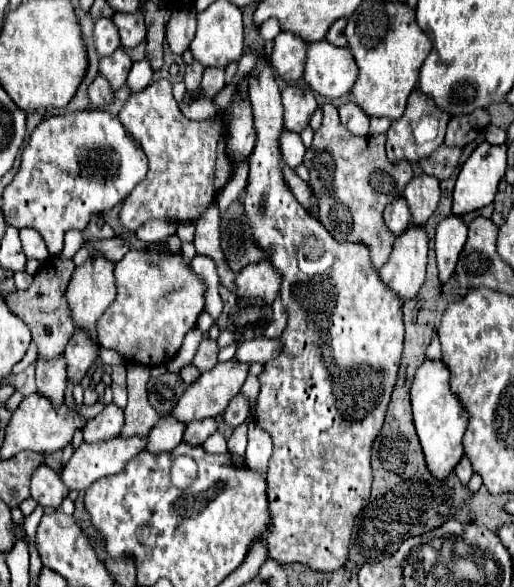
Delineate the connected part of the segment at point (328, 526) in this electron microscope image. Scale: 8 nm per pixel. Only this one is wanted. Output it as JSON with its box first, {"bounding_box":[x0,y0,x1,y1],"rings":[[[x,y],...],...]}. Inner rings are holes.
{"bounding_box":[243,59,403,571],"rings":[[[263,59],[259,63],[259,67],[251,69],[249,73],[249,97],[251,97],[251,105],[253,105],[253,117],[255,117],[255,131],[257,131],[257,143],[255,149],[249,157],[249,183],[247,189],[243,193],[243,203],[245,203],[245,215],[247,215],[247,223],[253,229],[253,237],[257,241],[259,247],[263,247],[265,251],[269,251],[269,263],[273,263],[275,269],[281,271],[283,275],[283,283],[281,283],[281,299],[287,307],[289,313],[289,321],[287,327],[281,335],[283,339],[283,351],[267,361],[265,371],[259,375],[261,381],[261,389],[259,389],[259,397],[257,397],[257,409],[255,409],[255,419],[257,423],[271,433],[273,437],[273,455],[269,459],[269,471],[267,471],[267,497],[269,497],[269,509],[271,509],[271,527],[267,531],[267,551],[269,557],[279,561],[279,563],[303,563],[311,569],[317,571],[335,571],[339,567],[343,567],[343,563],[347,561],[347,551],[349,551],[349,539],[351,539],[351,531],[353,531],[353,523],[359,515],[359,511],[363,509],[365,501],[369,499],[371,493],[371,445],[383,425],[385,419],[385,411],[393,393],[393,385],[397,379],[397,369],[399,369],[399,361],[401,361],[401,351],[403,351],[403,313],[401,313],[401,301],[397,299],[397,295],[393,295],[393,291],[389,291],[389,287],[385,287],[385,283],[381,283],[379,273],[373,269],[371,259],[369,259],[369,251],[365,245],[353,245],[353,243],[337,243],[329,231],[315,219],[311,217],[301,205],[299,201],[293,197],[293,193],[289,191],[289,187],[283,181],[281,175],[281,167],[283,157],[281,151],[277,147],[277,139],[279,133],[283,131],[283,105],[281,105],[281,95],[279,95],[279,85],[275,81],[273,71],[269,71],[269,63]]]}

